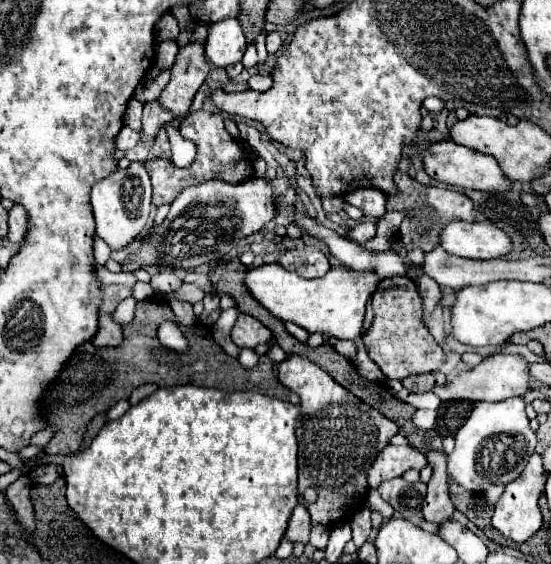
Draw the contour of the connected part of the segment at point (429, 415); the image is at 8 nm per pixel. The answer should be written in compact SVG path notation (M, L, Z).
M417 410L413 414L413 424L421 430L431 430L435 424L435 418L437 418L435 410Z

